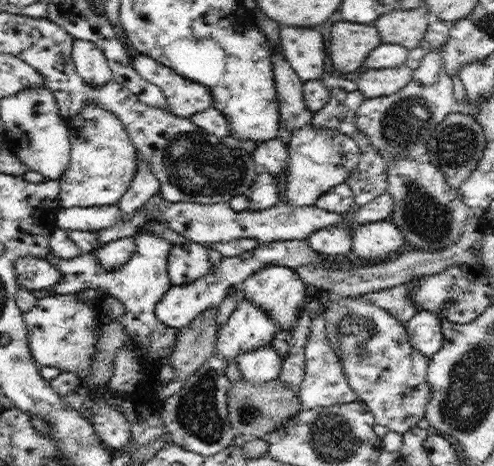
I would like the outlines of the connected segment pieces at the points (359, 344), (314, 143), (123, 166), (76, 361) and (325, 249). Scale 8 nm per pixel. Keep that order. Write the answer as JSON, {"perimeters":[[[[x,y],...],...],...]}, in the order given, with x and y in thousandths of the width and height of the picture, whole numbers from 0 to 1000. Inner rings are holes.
{"perimeters":[[[[694,633],[684,635],[672,646],[668,661],[656,665],[656,689],[660,689],[662,730],[682,764],[688,764],[709,830],[721,841],[725,861],[737,863],[757,888],[761,910],[781,914],[810,931],[826,927],[838,914],[848,914],[848,906],[860,899],[864,869],[874,852],[872,833],[864,820],[868,770],[842,753],[828,734],[822,695],[806,691],[806,682],[789,674],[785,665],[753,648],[741,648],[729,635],[698,637]]],[[[632,264],[589,283],[589,296],[579,311],[585,326],[579,395],[579,436],[595,444],[636,440],[668,403],[696,393],[719,365],[729,339],[729,315],[709,292],[660,273],[638,273]]],[[[174,223],[166,240],[136,258],[144,305],[142,354],[119,382],[119,431],[130,444],[215,444],[239,438],[275,378],[273,313],[229,240]]],[[[158,629],[99,631],[79,642],[65,665],[49,672],[59,747],[69,775],[79,788],[105,785],[123,798],[150,800],[164,820],[182,809],[213,697],[202,689],[204,674],[194,642],[164,644]]],[[[672,483],[644,491],[623,509],[623,524],[632,534],[664,554],[676,554],[686,545],[700,547],[713,536],[711,491],[696,483]]]]}

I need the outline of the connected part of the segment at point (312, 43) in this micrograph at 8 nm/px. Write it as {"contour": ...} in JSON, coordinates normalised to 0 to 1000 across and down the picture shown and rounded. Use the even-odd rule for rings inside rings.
{"contour":[[[567,52],[571,112],[599,159],[613,172],[652,167],[656,152],[656,77],[632,60]]]}

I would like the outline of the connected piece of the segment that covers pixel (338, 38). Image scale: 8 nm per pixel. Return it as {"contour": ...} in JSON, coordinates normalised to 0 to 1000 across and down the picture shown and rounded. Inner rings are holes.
{"contour":[[[680,47],[672,56],[668,86],[668,129],[680,150],[702,161],[729,152],[735,135],[773,84],[757,52],[713,52]]]}

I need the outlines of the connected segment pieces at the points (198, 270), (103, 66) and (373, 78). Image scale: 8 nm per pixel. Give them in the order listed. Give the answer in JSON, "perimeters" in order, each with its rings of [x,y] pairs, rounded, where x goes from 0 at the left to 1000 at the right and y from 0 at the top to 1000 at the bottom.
{"perimeters":[[[[389,517],[348,526],[340,552],[338,579],[352,614],[381,609],[425,586],[429,571],[421,558],[415,526]]],[[[152,84],[144,114],[154,155],[182,185],[211,185],[215,176],[229,172],[219,127],[190,90]]],[[[824,137],[802,146],[745,148],[721,167],[721,180],[737,212],[798,202],[818,189],[836,165],[836,148]]]]}

